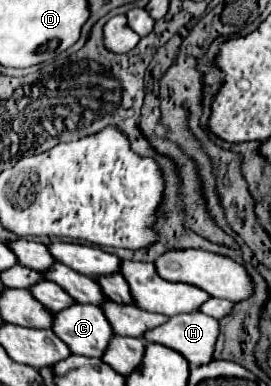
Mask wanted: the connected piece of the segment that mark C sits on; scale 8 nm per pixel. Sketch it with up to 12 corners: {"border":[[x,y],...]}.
{"border":[[97,305],[55,313],[53,331],[75,355],[97,359],[113,329]]}

